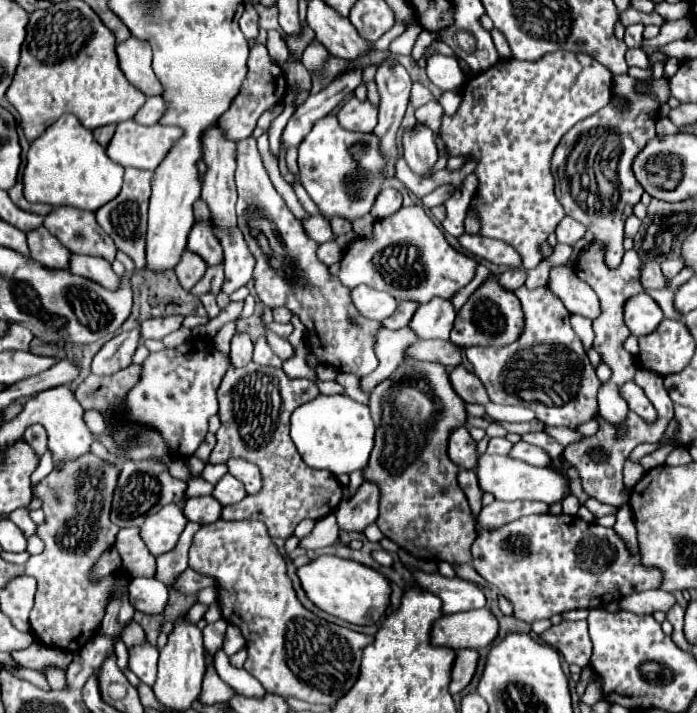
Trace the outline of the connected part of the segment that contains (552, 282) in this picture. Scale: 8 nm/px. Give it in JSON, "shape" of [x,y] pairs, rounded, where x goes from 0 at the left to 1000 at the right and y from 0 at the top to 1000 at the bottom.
{"shape":[[[796,373],[788,390],[788,407],[793,407],[799,418],[805,418],[819,440],[834,440],[845,449],[859,446],[862,432],[857,412],[848,407],[848,401],[834,396],[819,376]]]}

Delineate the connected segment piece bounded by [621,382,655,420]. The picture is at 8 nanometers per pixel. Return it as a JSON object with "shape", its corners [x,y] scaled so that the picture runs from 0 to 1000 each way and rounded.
{"shape":[[[897,536],[897,541],[891,541],[891,555],[902,567],[902,575],[917,581],[923,589],[940,586],[937,567],[931,564],[931,558],[923,553],[923,547],[911,536]]]}

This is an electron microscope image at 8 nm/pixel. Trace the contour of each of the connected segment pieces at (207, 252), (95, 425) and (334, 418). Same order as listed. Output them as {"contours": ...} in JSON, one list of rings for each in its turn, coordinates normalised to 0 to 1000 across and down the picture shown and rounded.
{"contours":[[[[283,309],[277,314],[277,323],[268,337],[268,348],[274,353],[286,356],[300,373],[306,373],[306,367],[320,365],[320,348],[317,348],[311,331],[306,328],[306,317],[294,309]]],[[[139,575],[122,576],[119,588],[132,607],[146,609],[152,604],[149,585]]],[[[458,553],[446,564],[423,572],[423,578],[418,581],[418,617],[423,620],[435,648],[443,656],[472,659],[481,668],[504,665],[506,659],[527,654],[529,637],[535,631],[535,612],[538,595],[529,583],[529,572],[495,553]]]]}

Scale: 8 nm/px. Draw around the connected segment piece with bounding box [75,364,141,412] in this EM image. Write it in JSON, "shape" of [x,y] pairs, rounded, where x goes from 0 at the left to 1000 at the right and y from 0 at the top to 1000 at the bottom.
{"shape":[[[188,511],[159,527],[131,525],[113,539],[108,555],[119,572],[139,572],[142,578],[151,578],[156,564],[174,564],[174,558],[179,558],[185,541],[197,536],[197,519],[202,519],[202,513]]]}

